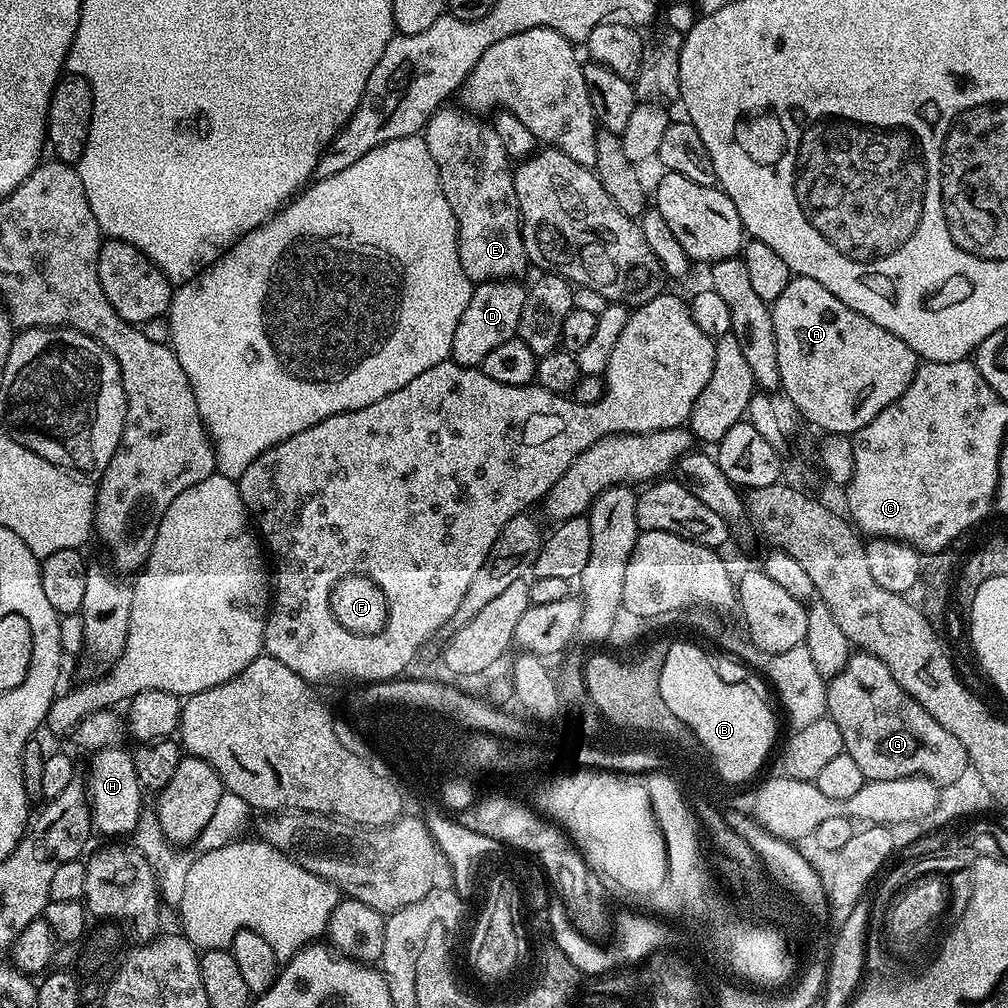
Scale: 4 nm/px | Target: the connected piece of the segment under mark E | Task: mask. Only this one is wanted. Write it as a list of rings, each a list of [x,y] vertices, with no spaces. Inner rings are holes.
[[[441,106],[432,113],[428,125],[424,127],[423,137],[430,150],[430,158],[440,168],[442,194],[446,194],[446,202],[450,202],[450,210],[454,210],[456,229],[458,230],[458,258],[462,262],[462,270],[473,282],[486,280],[511,281],[520,278],[524,267],[529,267],[530,258],[524,249],[524,239],[520,233],[520,212],[516,209],[516,195],[512,181],[513,165],[502,150],[502,141],[492,129],[491,123],[482,121],[463,107],[448,108]]]

